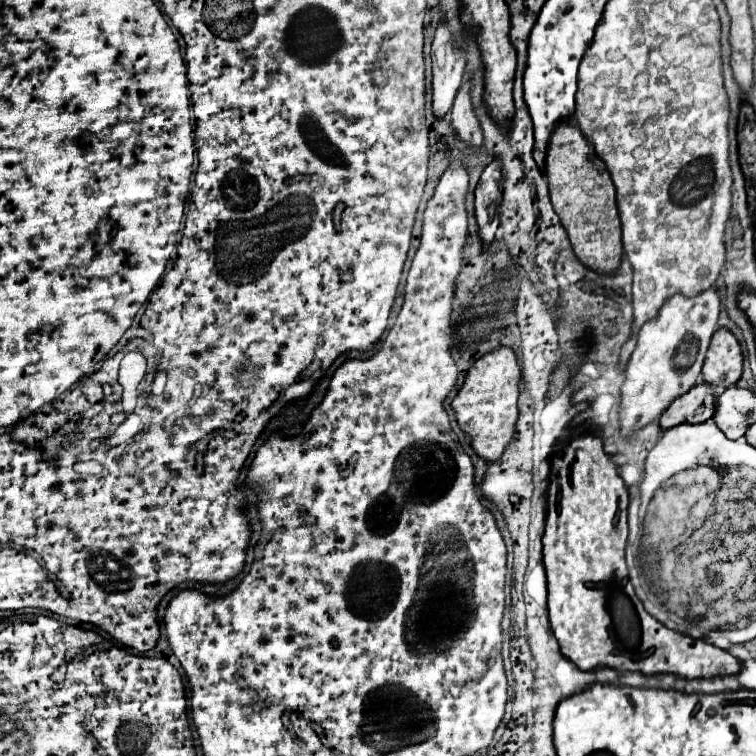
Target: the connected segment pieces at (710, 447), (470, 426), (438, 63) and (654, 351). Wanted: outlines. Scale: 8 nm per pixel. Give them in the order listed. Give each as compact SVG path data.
M707 420L703 424L681 424L675 426L671 430L665 430L661 440L655 444L655 448L649 452L647 462L645 462L645 478L641 482L641 512L647 510L647 504L653 496L653 492L665 482L669 480L673 474L685 470L681 466L699 466L697 464L697 456L709 456L707 452L737 452L739 448L747 448L745 442L731 442L725 438L725 434L717 428L717 424L713 420Z
M503 346L495 352L489 352L487 356L481 356L481 360L477 360L477 364L467 370L465 384L451 402L459 428L471 438L471 448L485 462L499 460L509 440L513 438L517 422L519 382L521 366L515 360L515 352Z
M441 22L433 44L431 44L431 60L433 60L433 114L435 118L445 118L453 106L455 94L461 88L461 80L465 74L465 52L455 50L451 42L451 32L447 24Z
M715 288L701 292L695 298L675 294L659 310L659 316L649 320L637 338L637 348L625 370L625 382L621 386L619 422L621 434L631 438L637 430L651 424L669 408L677 396L689 392L693 384L699 384L701 366L719 318L719 292Z

